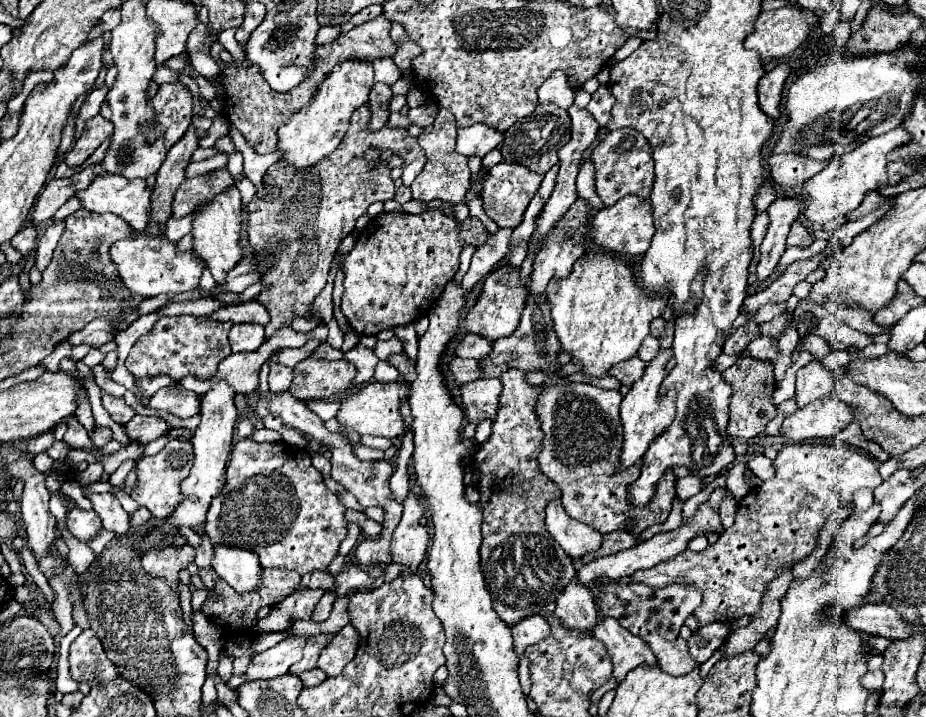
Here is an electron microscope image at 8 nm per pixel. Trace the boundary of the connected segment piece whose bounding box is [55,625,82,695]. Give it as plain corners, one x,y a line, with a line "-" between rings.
74,625
73,628
66,636
60,639
59,645
59,657
57,662
57,678
55,681
56,689
62,694
69,694
78,691
79,683
70,678
69,671
69,651
70,644
79,636
82,632
79,626

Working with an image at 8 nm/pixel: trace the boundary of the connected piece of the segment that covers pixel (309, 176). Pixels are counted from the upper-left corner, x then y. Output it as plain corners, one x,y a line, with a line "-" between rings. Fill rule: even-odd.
368,104
352,114
352,124
344,136
344,144
340,144
328,160
320,160
320,164
316,164
316,168
308,168
304,176
288,176
288,172
284,172
284,164
272,164
264,176
264,182
278,186
282,190
280,198
272,198
270,194
266,198
254,196
248,204
250,246
262,248
268,240
272,240
272,236
288,240
288,252
282,252
276,258
276,266
262,278
266,290
262,290
258,302
262,302
270,312
270,322
264,328
266,338
282,326
292,328
292,320
296,316
322,324
322,318
312,312
312,304
328,282
330,262
340,240
354,230
356,220
366,214
372,202
386,202
388,198
394,198
390,168
386,168
382,160
364,160
362,152
378,146
380,150
388,148
398,154
414,152
416,156
422,156
422,148
406,134
406,130
392,130
384,126
380,132
368,132
364,124
368,124
-
284,180
288,180
288,184
284,184

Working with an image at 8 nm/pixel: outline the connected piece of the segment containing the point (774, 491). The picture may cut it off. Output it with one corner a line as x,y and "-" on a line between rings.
786,444
778,452
778,456
772,460
776,466
774,478
762,482
760,486
750,488
750,492
738,502
736,520
734,524
720,534
716,544
710,544
702,552
694,552
686,548
684,552
676,554
674,558
656,564
648,570
640,570
630,576
632,582
642,582
652,588
666,588
670,584
686,584
694,586
702,592
702,604
694,610
696,620
700,626
710,622
726,622
728,618
734,622
742,618
744,614
754,616
760,612
762,596
766,586
784,570
792,568
798,562
802,562
806,556
814,552
818,546
818,534
824,528
828,516
842,508
844,504
852,504
854,494
860,488
878,488
882,484
878,466
872,458
868,458
864,452
856,452
854,448
846,446
832,446
832,444

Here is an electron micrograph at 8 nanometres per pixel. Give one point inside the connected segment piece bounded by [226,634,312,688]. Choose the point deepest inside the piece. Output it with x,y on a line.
274,662

